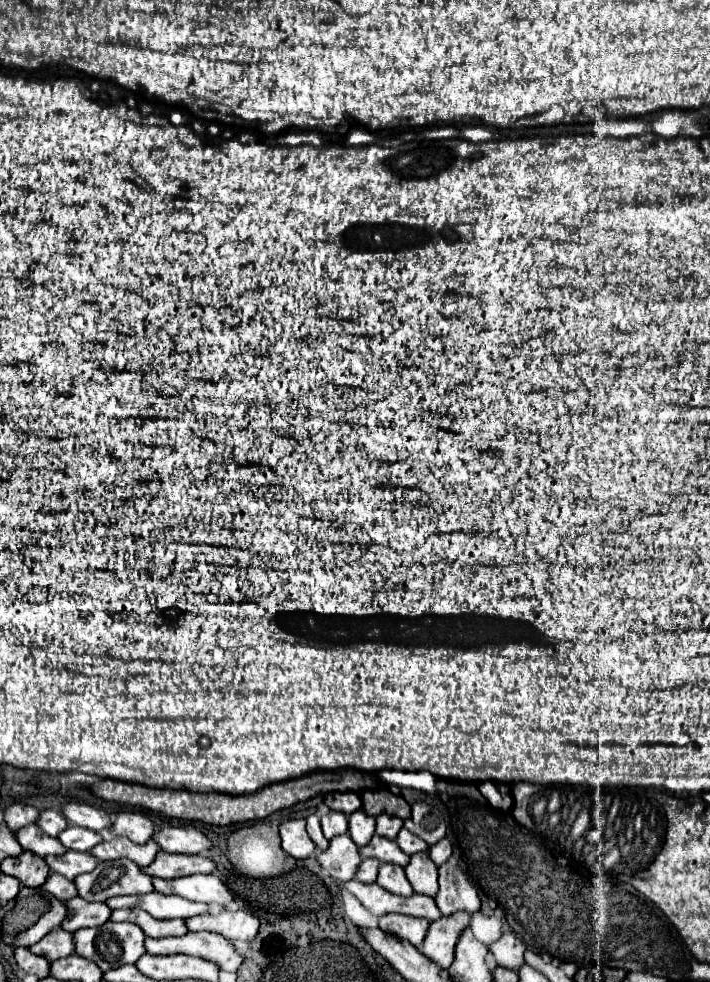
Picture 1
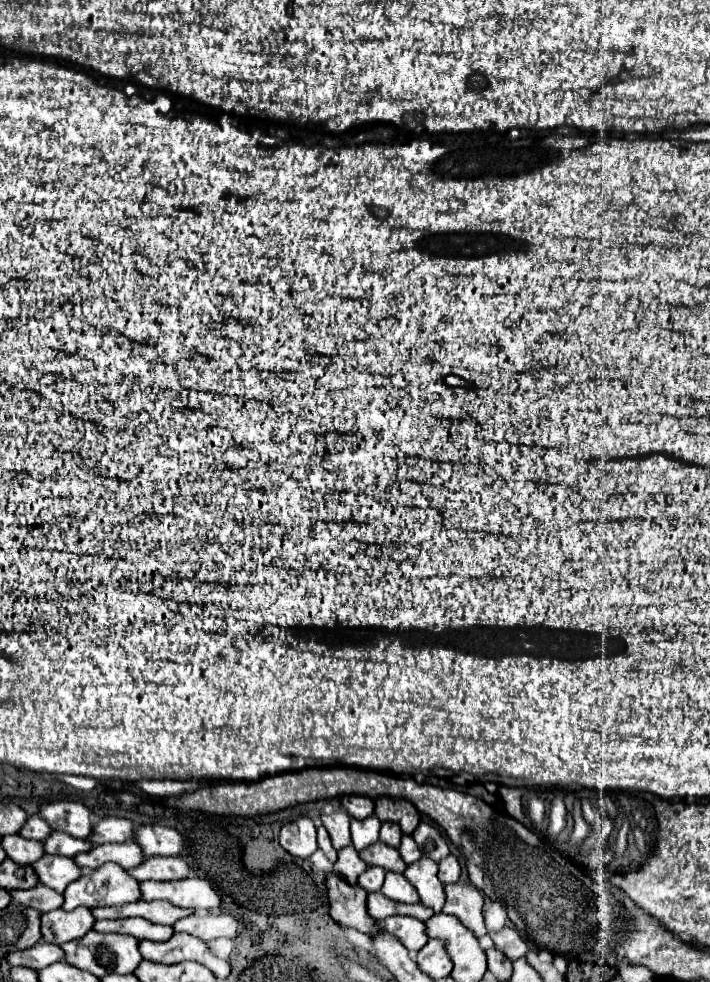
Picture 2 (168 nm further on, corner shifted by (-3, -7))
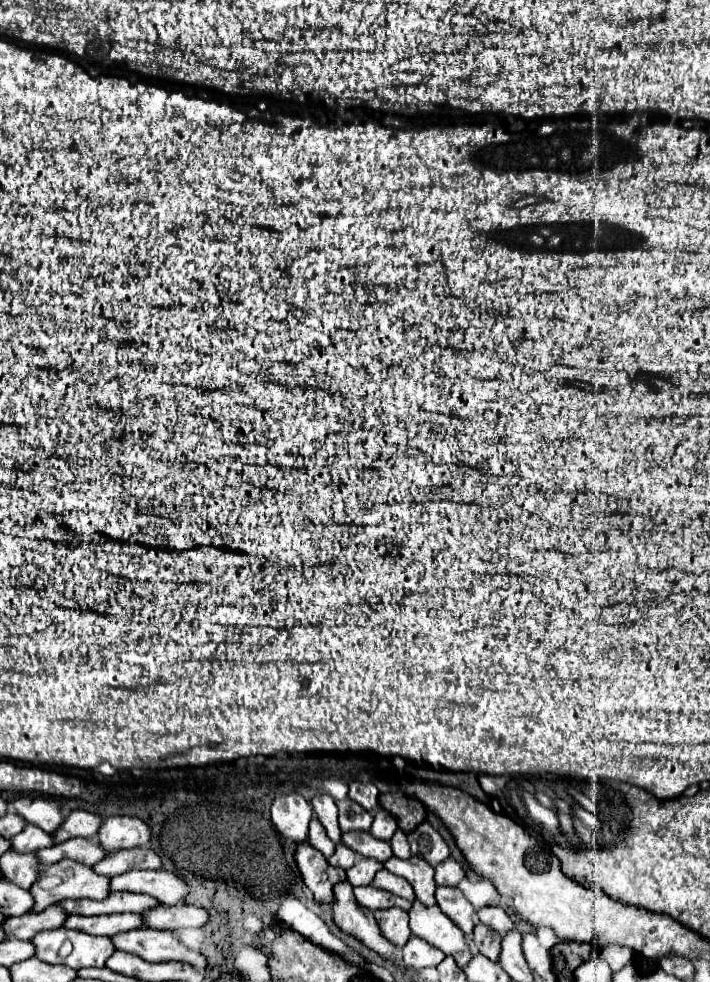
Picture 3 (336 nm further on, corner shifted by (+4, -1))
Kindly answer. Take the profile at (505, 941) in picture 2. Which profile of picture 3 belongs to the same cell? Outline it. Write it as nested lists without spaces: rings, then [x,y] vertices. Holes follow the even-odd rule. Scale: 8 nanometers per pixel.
[[[487,905],[487,907],[481,907],[477,911],[477,917],[481,923],[493,927],[497,933],[505,935],[509,929],[513,929],[513,921],[511,917],[507,915],[507,911],[503,907],[497,907],[497,905]]]

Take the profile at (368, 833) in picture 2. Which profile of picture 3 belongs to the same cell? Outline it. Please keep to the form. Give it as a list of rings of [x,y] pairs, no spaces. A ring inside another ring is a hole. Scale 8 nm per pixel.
[[[351,799],[335,801],[339,809],[339,827],[341,831],[369,831],[373,823],[373,815],[365,811],[361,805],[357,805]]]

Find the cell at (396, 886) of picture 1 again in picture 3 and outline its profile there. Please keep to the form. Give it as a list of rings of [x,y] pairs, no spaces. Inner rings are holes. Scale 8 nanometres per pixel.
[[[381,869],[381,871],[375,875],[373,885],[379,887],[379,889],[383,889],[383,891],[389,891],[389,893],[393,893],[393,895],[397,895],[397,897],[403,897],[403,899],[407,899],[407,901],[413,901],[413,899],[415,899],[413,887],[411,887],[405,879],[401,879],[401,877],[389,873],[387,869]]]

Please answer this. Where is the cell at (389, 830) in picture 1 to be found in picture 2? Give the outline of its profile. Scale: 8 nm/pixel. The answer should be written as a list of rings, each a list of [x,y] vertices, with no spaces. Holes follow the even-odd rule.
[[[382,823],[380,841],[384,841],[390,847],[400,847],[400,837],[402,837],[402,831],[396,823]]]

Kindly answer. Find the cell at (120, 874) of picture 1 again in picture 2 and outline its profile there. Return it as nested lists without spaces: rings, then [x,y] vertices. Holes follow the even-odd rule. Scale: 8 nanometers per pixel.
[[[106,863],[104,867],[92,873],[84,873],[80,879],[72,881],[66,887],[62,909],[72,911],[74,907],[80,905],[90,909],[110,907],[140,899],[142,899],[140,883],[132,875],[128,875],[128,871],[118,863]]]

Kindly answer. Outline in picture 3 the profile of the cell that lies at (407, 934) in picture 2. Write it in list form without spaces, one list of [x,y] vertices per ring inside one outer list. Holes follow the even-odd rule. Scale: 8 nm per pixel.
[[[391,907],[391,909],[383,909],[383,911],[375,911],[375,919],[381,927],[383,937],[387,941],[391,941],[395,947],[403,947],[409,941],[411,929],[409,929],[407,911],[399,909],[399,907]]]

